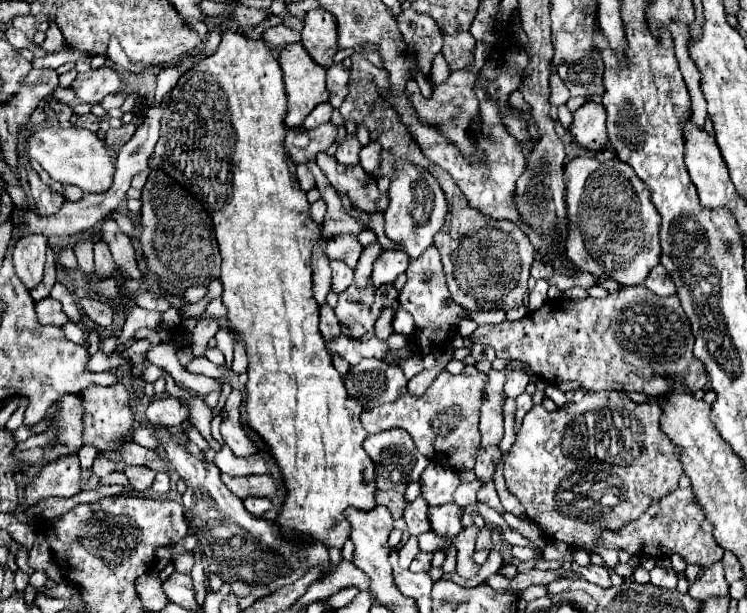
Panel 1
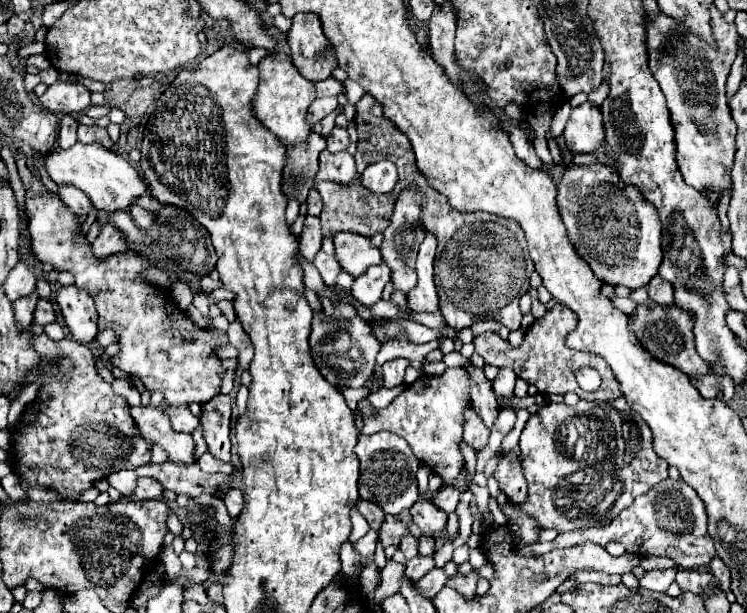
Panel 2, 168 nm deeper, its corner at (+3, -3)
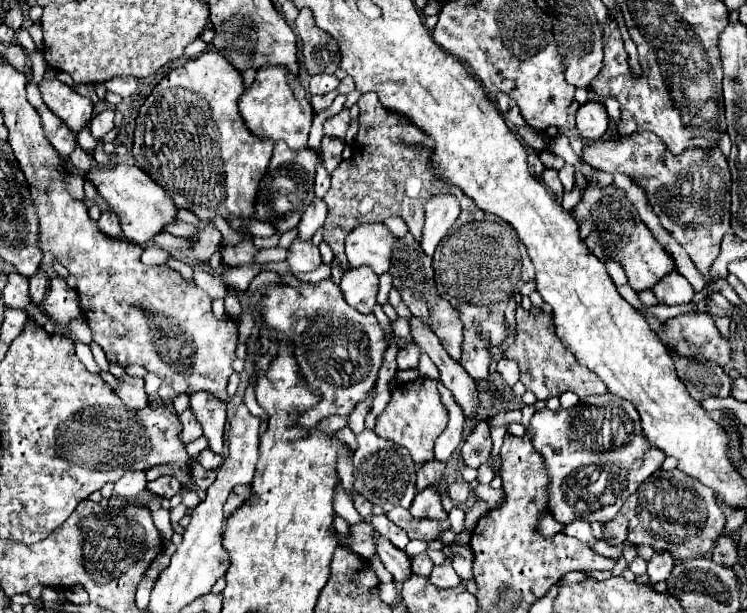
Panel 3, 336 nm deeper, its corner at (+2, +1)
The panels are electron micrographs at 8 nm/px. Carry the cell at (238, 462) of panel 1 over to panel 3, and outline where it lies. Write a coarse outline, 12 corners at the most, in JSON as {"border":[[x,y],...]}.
{"border":[[209,448],[197,456],[199,464],[207,470],[217,470],[223,456]]}

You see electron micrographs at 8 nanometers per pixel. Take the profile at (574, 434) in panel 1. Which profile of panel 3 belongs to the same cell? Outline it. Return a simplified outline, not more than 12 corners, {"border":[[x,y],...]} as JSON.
{"border":[[607,392],[537,410],[561,524],[607,522],[665,454]]}

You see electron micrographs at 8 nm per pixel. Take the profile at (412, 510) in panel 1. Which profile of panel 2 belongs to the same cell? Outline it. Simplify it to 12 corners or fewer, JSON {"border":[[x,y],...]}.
{"border":[[384,516],[378,540],[398,546],[408,530],[394,516]]}

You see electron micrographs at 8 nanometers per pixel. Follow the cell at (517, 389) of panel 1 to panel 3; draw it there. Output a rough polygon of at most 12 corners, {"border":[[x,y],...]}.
{"border":[[501,358],[497,372],[507,386],[519,380],[519,366],[515,360]]}

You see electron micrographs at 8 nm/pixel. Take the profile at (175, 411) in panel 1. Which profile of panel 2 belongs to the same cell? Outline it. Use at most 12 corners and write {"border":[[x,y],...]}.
{"border":[[188,406],[166,408],[176,432],[192,434],[198,418]]}

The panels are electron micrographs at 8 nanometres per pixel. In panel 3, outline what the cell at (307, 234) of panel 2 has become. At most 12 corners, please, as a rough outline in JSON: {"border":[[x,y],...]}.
{"border":[[313,200],[299,222],[299,240],[323,228],[327,206]]}

